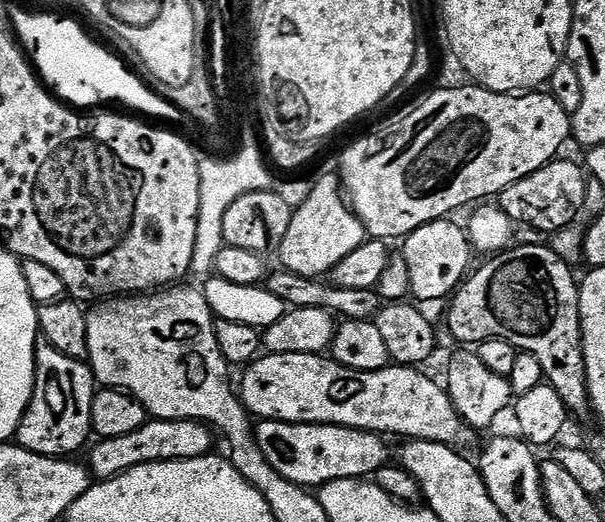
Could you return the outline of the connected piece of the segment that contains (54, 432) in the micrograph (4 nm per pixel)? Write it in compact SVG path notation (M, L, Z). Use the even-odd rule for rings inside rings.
M46 341L40 342L35 349L35 388L33 397L29 401L27 411L19 423L17 432L18 446L24 447L38 455L52 457L71 457L74 451L86 441L92 438L91 410L97 390L97 380L88 364L82 359L65 357L65 353L57 353L53 345Z

